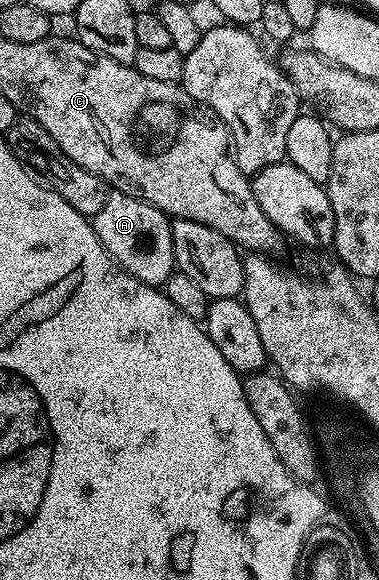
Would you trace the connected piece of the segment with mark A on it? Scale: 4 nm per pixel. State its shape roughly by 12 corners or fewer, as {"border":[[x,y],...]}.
{"border":[[110,191],[91,223],[139,282],[173,275],[173,225],[154,204]]}

